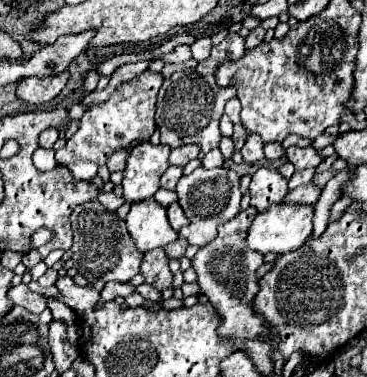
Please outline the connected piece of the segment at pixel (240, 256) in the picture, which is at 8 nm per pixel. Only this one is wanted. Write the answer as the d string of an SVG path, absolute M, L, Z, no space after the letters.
M248 207L248 209L240 211L228 223L220 225L218 227L218 237L210 245L202 247L196 253L196 257L192 259L192 267L198 273L200 291L204 295L208 295L210 303L214 305L214 309L224 319L218 333L224 339L232 339L238 349L244 349L244 339L268 335L268 331L262 325L262 319L258 319L258 315L254 315L254 311L252 311L252 299L258 293L256 269L262 265L262 255L258 255L254 251L248 251L244 247L246 231L248 231L248 227L250 227L256 213L258 211L254 207Z

